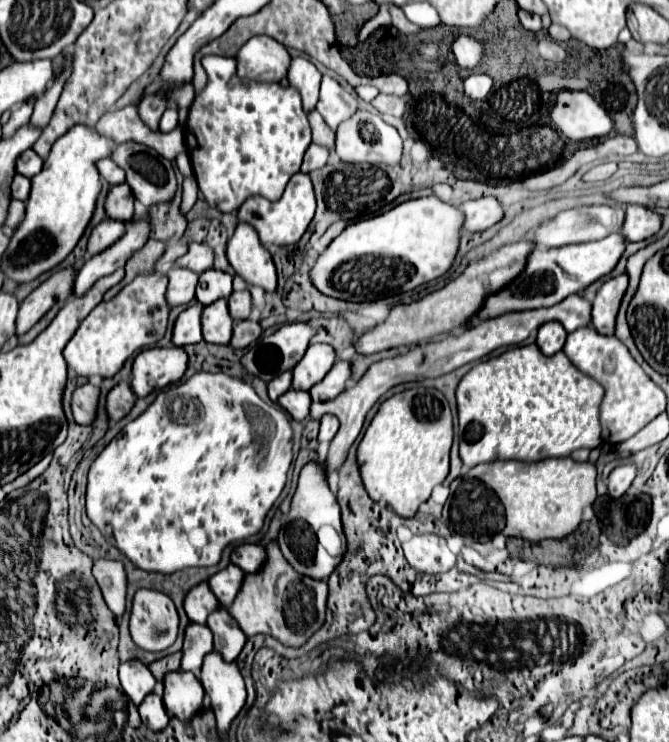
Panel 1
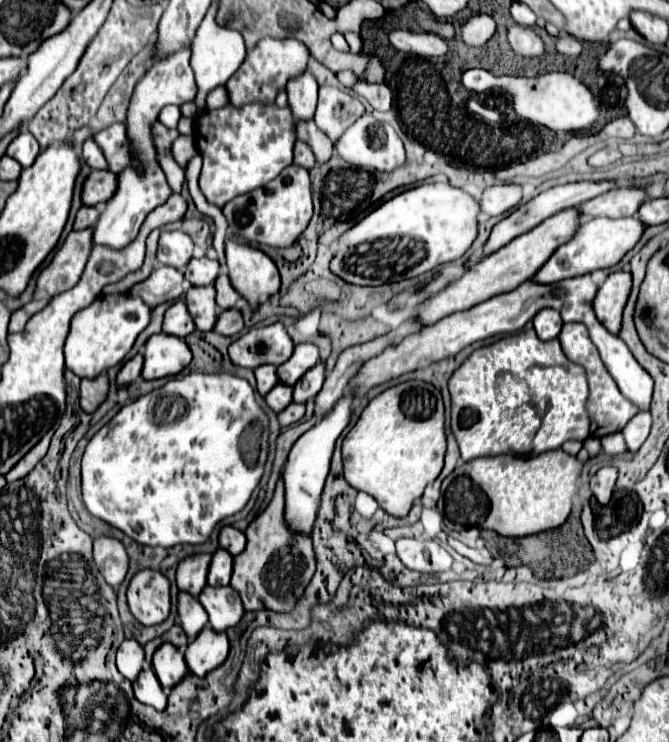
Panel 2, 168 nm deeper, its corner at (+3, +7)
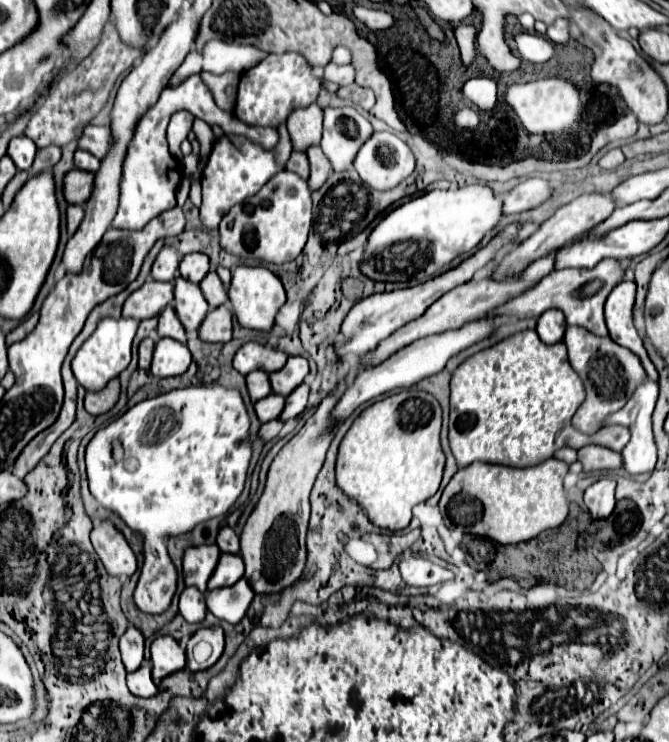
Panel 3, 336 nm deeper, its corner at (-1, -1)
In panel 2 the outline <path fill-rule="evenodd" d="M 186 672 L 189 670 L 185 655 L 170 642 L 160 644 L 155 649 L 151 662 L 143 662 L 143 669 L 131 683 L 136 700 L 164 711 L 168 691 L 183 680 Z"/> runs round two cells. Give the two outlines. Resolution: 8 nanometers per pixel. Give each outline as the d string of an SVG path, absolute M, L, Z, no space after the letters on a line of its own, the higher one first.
M164 642L155 649L151 664L158 681L166 691L175 688L175 685L183 680L186 672L189 672L185 655L170 642Z
M143 662L143 669L131 684L139 703L151 706L158 711L164 711L168 691L158 681L151 662Z

